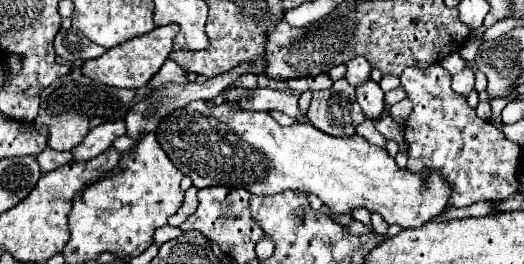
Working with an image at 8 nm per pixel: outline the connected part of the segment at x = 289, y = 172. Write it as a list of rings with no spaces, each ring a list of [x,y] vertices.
[[[193,102],[185,108],[177,108],[173,114],[165,116],[155,136],[171,158],[171,162],[193,180],[193,186],[235,186],[245,188],[251,194],[279,194],[285,190],[301,190],[307,194],[317,194],[327,206],[331,206],[333,214],[351,212],[357,206],[365,206],[371,212],[377,210],[389,224],[399,224],[401,228],[417,228],[427,224],[433,216],[445,210],[451,188],[445,184],[441,174],[431,174],[427,178],[425,188],[421,176],[397,168],[395,160],[387,154],[387,150],[369,144],[361,136],[329,136],[317,130],[313,124],[277,124],[267,112],[249,112],[241,108],[237,102],[223,102],[217,106],[209,106],[209,102]]]

